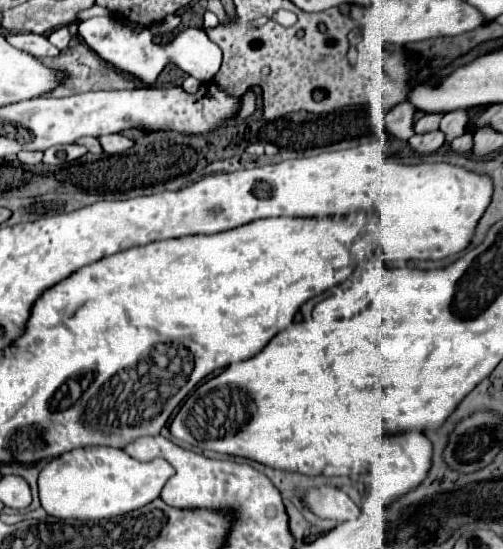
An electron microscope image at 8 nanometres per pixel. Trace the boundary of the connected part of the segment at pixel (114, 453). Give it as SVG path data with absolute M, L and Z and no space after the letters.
M75 448L65 456L51 460L39 474L39 498L47 514L75 520L113 518L161 496L163 486L173 476L173 466L165 460L139 462L115 448Z

